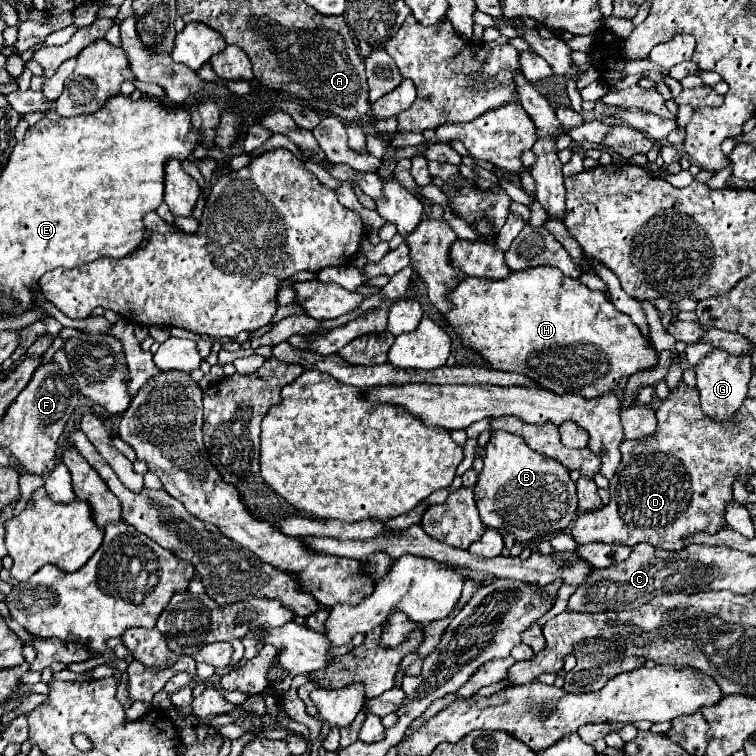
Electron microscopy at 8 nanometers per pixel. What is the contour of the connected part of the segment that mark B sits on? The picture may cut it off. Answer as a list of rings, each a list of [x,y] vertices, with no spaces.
[[[497,430],[497,432],[491,432],[491,440],[485,446],[483,464],[485,466],[479,474],[473,490],[475,490],[475,502],[479,508],[481,522],[487,528],[511,532],[515,538],[515,544],[527,544],[533,540],[537,544],[549,542],[555,534],[567,532],[571,528],[571,524],[577,516],[577,494],[575,494],[575,484],[569,478],[569,470],[563,468],[559,462],[533,452],[521,436]]]

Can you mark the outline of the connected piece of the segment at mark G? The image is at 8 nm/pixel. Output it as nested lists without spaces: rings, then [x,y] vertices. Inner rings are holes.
[[[713,350],[695,366],[695,372],[697,372],[697,390],[701,394],[701,408],[705,416],[709,416],[713,422],[719,424],[727,426],[735,424],[735,414],[747,400],[747,384],[753,376],[749,356],[733,358],[725,350]]]

